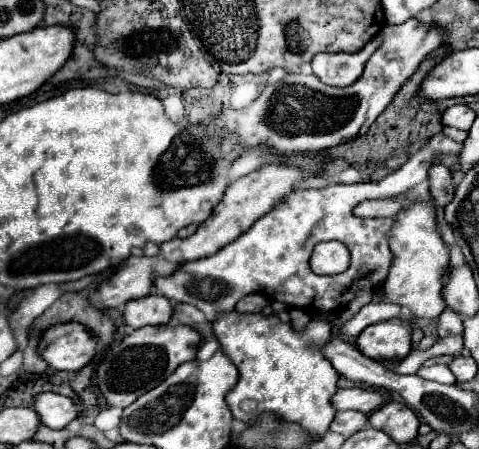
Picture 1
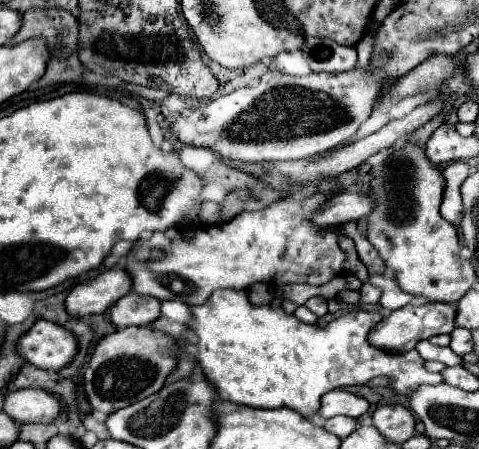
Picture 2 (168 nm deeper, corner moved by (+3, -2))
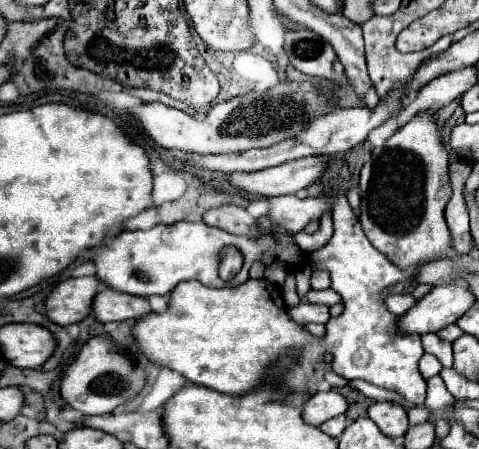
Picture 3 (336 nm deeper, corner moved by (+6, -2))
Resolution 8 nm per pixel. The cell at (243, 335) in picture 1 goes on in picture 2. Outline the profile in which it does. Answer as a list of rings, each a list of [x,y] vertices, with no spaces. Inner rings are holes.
[[[216,290],[206,304],[190,308],[194,314],[192,330],[198,336],[196,360],[200,362],[206,378],[218,388],[220,398],[250,408],[290,408],[300,416],[312,418],[320,410],[320,398],[342,386],[366,384],[376,376],[388,376],[388,388],[406,394],[420,384],[440,384],[442,374],[428,372],[424,360],[416,350],[404,354],[390,354],[368,344],[368,330],[382,320],[380,314],[372,312],[346,312],[338,320],[328,322],[324,328],[304,324],[292,314],[286,314],[280,306],[252,306],[246,292],[238,290]]]

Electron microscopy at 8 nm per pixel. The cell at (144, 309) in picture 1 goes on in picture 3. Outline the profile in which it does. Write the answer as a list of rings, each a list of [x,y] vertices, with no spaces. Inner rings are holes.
[[[113,288],[101,290],[93,300],[93,314],[103,324],[141,318],[141,316],[149,314],[149,310],[151,310],[151,306],[145,298],[123,294]]]

